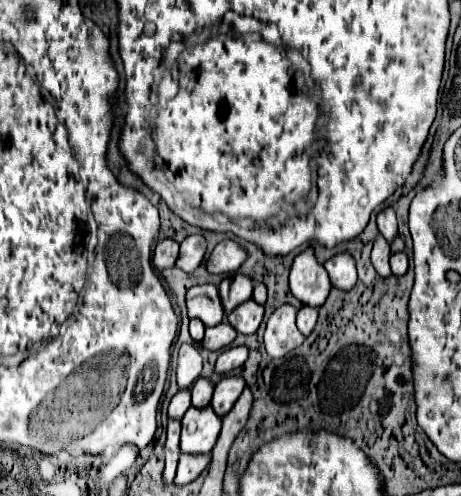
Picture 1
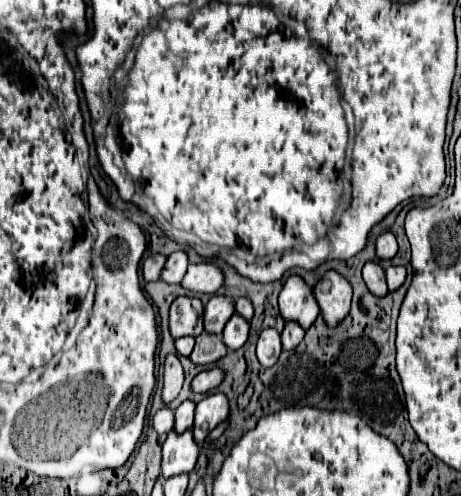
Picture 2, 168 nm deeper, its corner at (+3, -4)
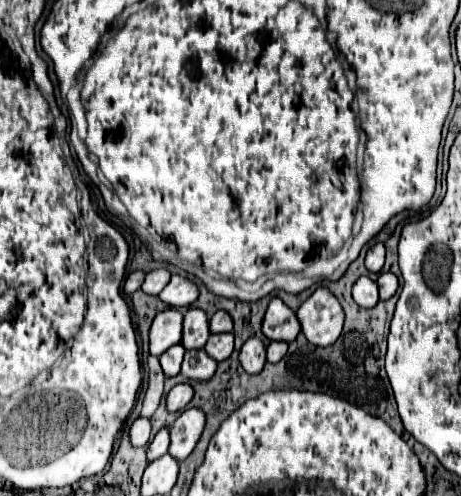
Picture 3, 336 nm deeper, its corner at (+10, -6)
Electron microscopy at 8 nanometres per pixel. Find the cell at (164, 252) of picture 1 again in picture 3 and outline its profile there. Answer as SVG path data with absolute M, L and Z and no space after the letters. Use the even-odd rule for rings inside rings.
M134 271L134 273L130 273L128 279L124 281L124 293L130 295L130 293L138 291L140 285L142 285L142 281L144 281L144 273L142 273L142 271Z

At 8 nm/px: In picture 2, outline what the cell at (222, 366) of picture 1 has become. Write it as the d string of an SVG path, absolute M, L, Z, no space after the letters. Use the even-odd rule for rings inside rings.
M219 367L205 369L205 371L201 371L201 373L193 379L191 389L197 391L197 393L207 393L207 391L211 391L211 389L215 389L215 387L221 385L223 375L225 375L225 373L223 373L223 369L219 369Z

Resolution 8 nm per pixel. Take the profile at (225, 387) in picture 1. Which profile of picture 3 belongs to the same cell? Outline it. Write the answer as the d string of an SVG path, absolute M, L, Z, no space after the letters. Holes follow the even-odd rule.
M186 409L170 427L170 449L168 453L176 461L184 461L192 449L196 447L202 429L204 429L204 413L200 409Z

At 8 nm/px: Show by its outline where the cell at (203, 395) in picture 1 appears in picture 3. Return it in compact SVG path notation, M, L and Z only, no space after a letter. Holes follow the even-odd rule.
M168 427L158 431L156 437L152 439L152 443L148 445L148 451L146 451L146 463L152 463L156 461L158 457L166 455L168 453L168 445L170 445L170 437L168 437Z

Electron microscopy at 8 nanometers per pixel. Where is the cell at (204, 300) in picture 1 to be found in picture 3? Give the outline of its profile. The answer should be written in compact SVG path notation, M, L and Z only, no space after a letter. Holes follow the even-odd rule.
M166 309L156 315L150 327L148 351L150 355L160 357L162 351L170 349L182 339L182 313L176 309Z

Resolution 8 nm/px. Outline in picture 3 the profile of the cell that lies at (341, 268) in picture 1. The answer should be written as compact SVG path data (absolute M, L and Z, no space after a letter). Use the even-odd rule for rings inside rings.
M318 287L300 305L296 317L304 337L318 347L332 345L342 333L342 323L344 323L342 305L324 287Z

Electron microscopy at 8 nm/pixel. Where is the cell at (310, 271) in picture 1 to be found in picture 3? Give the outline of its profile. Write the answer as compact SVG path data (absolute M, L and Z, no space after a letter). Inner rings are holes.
M274 297L262 321L262 333L270 341L294 341L300 333L296 313L290 307L286 307L278 297Z

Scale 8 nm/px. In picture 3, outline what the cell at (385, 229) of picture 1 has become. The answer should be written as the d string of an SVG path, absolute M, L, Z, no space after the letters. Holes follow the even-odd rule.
M376 243L374 247L368 249L368 253L366 253L366 269L370 273L380 273L380 269L384 265L384 253L386 253L386 249L384 249L382 243Z

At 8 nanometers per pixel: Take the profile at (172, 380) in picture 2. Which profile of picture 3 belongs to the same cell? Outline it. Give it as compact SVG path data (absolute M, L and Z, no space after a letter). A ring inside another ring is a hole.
M148 357L148 389L144 393L140 417L152 417L152 413L160 405L162 395L164 395L164 379L166 377L162 373L158 357Z

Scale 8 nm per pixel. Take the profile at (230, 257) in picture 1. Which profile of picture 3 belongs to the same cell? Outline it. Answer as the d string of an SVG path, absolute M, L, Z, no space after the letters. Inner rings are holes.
M172 275L170 283L160 291L158 299L174 309L178 307L188 307L192 305L196 299L198 299L198 287L188 281L186 277L180 277L180 275Z

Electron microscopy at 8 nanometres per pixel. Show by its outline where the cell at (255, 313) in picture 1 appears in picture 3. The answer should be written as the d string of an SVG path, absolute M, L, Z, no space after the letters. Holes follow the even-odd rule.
M218 333L218 335L212 335L208 339L208 343L204 345L204 351L214 359L214 361L224 361L230 357L234 349L234 335L232 333Z

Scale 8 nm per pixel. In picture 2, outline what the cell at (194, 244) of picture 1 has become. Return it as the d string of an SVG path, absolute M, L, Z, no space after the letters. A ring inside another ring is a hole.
M175 251L167 257L165 269L161 271L161 279L167 283L181 283L185 277L185 271L189 267L189 257L185 251Z

